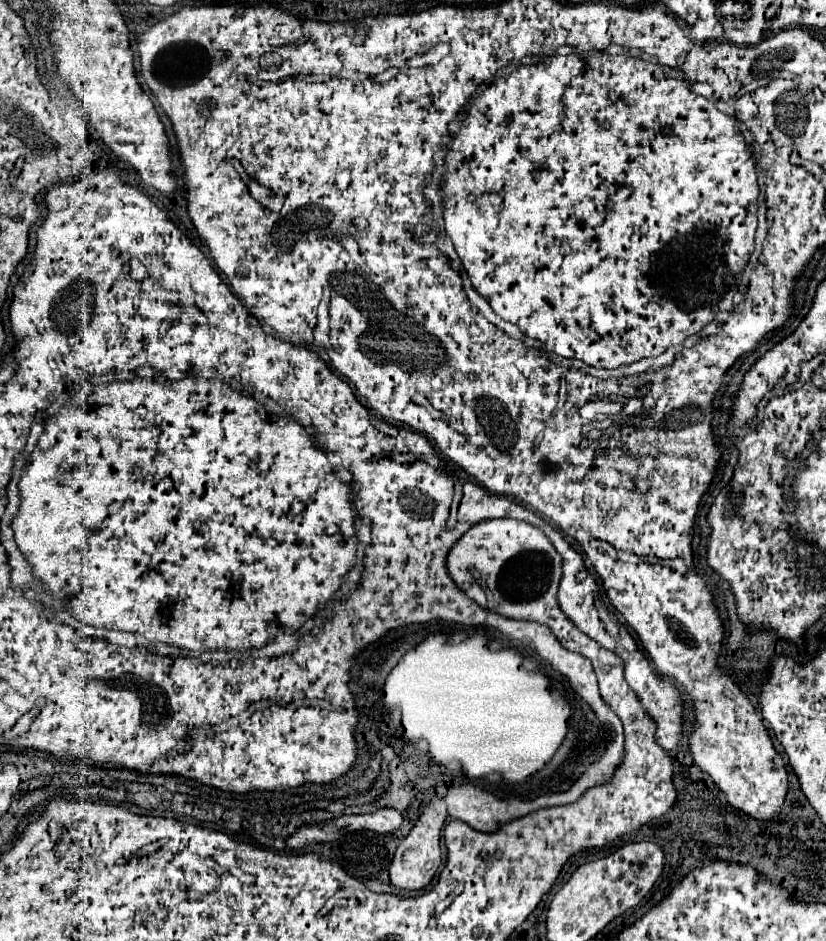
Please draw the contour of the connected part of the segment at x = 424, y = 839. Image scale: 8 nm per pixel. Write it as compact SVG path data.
M434 799L426 811L420 815L418 823L414 825L414 829L410 831L410 835L406 839L400 841L398 851L390 863L390 883L398 889L408 889L408 891L420 891L424 889L432 877L436 875L440 863L442 863L442 855L440 855L440 831L444 827L448 819L446 813L446 803L444 799Z

